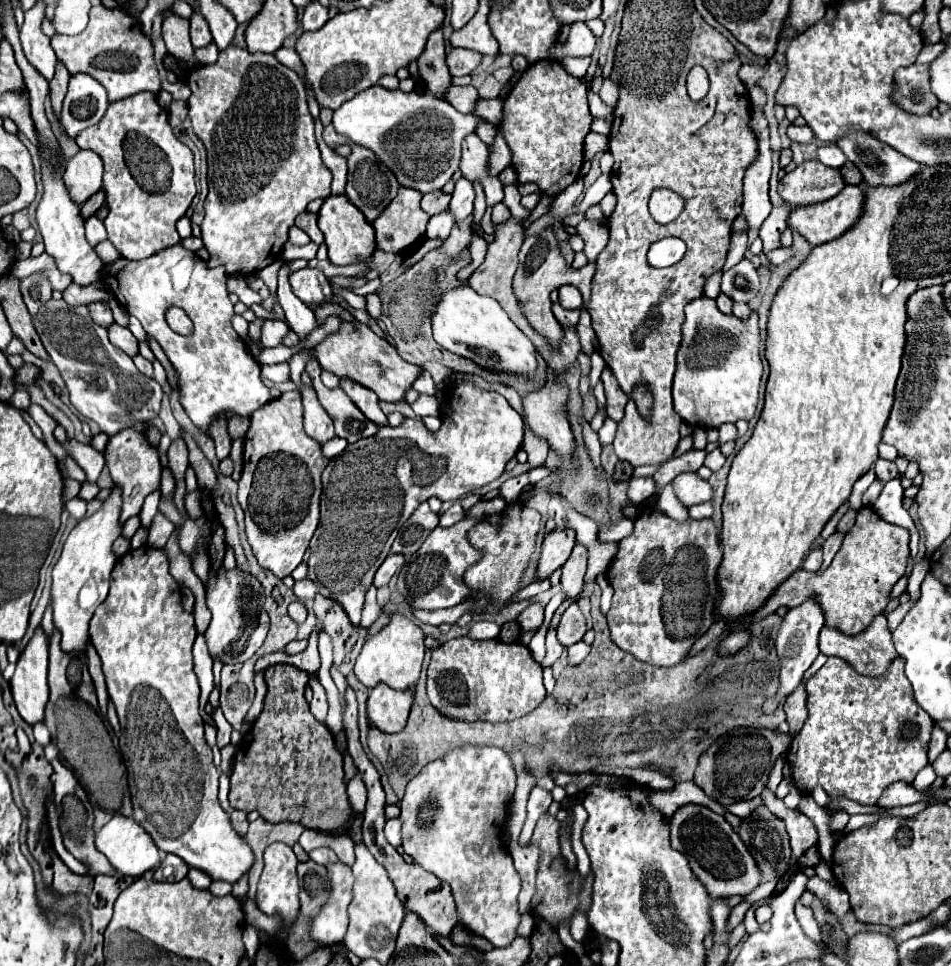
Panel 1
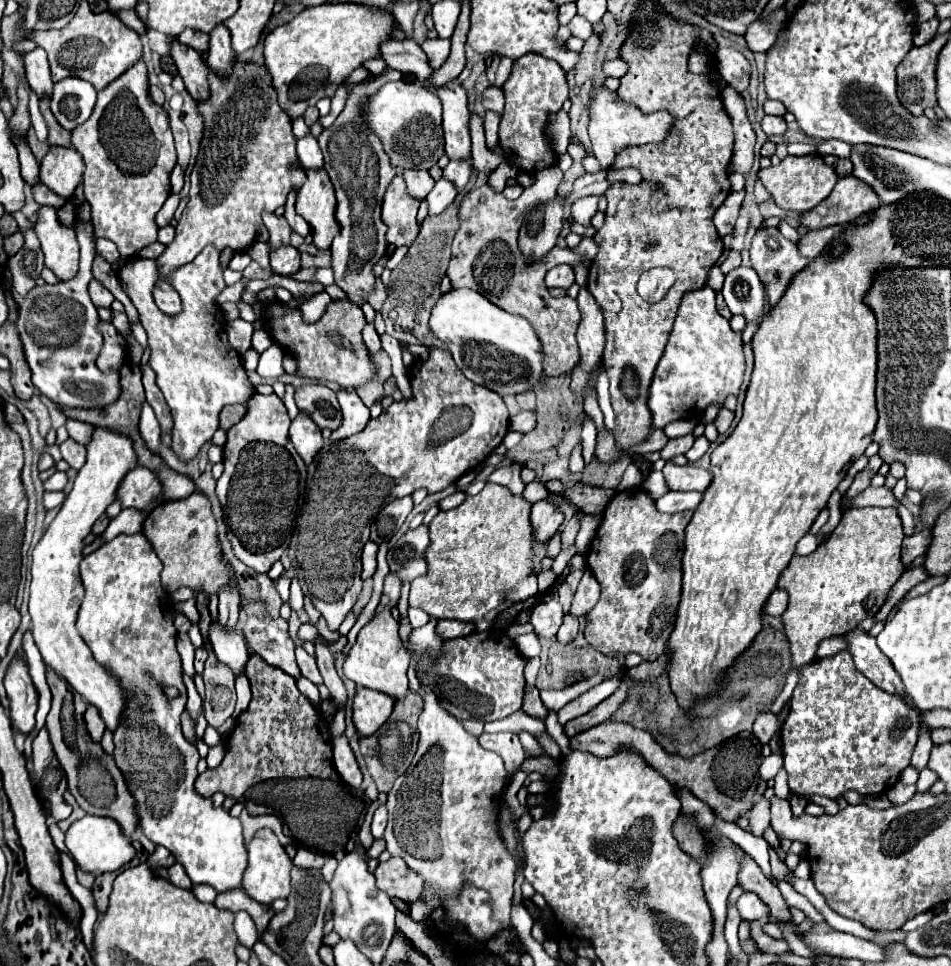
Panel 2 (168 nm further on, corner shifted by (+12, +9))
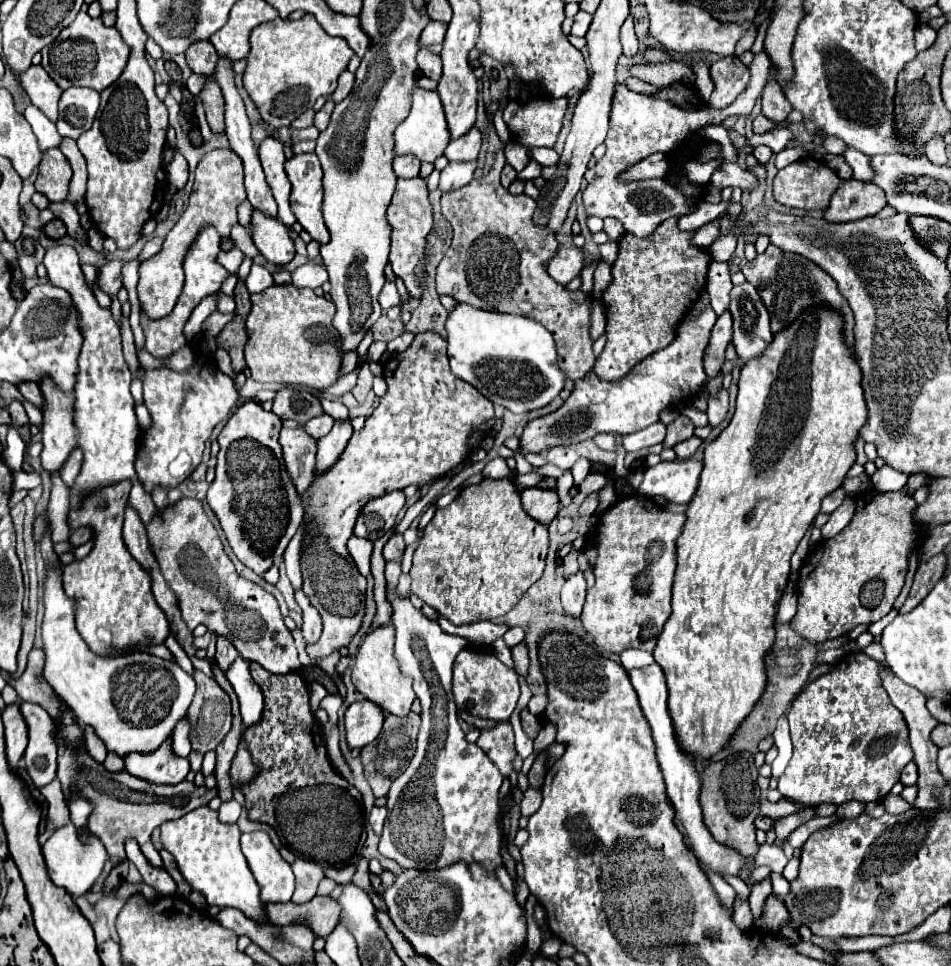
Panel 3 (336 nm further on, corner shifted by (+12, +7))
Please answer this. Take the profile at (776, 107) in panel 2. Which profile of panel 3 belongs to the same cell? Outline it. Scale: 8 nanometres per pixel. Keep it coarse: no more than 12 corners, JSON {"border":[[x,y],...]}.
{"border":[[770,68],[762,94],[762,114],[782,122],[790,114],[788,98],[782,94]]}

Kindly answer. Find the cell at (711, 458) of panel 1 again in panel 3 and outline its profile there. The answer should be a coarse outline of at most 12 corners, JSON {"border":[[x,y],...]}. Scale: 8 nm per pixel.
{"border":[[696,436],[674,446],[678,458],[690,458],[702,440]]}

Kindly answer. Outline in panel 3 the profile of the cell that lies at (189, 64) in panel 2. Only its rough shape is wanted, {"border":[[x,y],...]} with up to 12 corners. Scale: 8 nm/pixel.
{"border":[[216,82],[200,92],[214,134],[224,134],[224,98]]}

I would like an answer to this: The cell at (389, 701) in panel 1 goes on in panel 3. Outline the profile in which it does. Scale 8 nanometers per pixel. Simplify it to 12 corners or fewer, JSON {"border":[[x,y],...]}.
{"border":[[358,700],[344,714],[346,744],[374,742],[384,722],[380,706]]}

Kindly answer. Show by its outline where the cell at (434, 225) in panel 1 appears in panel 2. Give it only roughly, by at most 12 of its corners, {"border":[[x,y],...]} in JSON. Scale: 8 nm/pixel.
{"border":[[438,180],[426,196],[428,214],[442,214],[454,202],[454,184]]}

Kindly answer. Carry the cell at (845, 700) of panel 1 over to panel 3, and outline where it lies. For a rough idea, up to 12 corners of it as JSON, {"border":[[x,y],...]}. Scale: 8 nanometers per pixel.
{"border":[[850,652],[786,716],[796,804],[882,802],[914,756]]}

